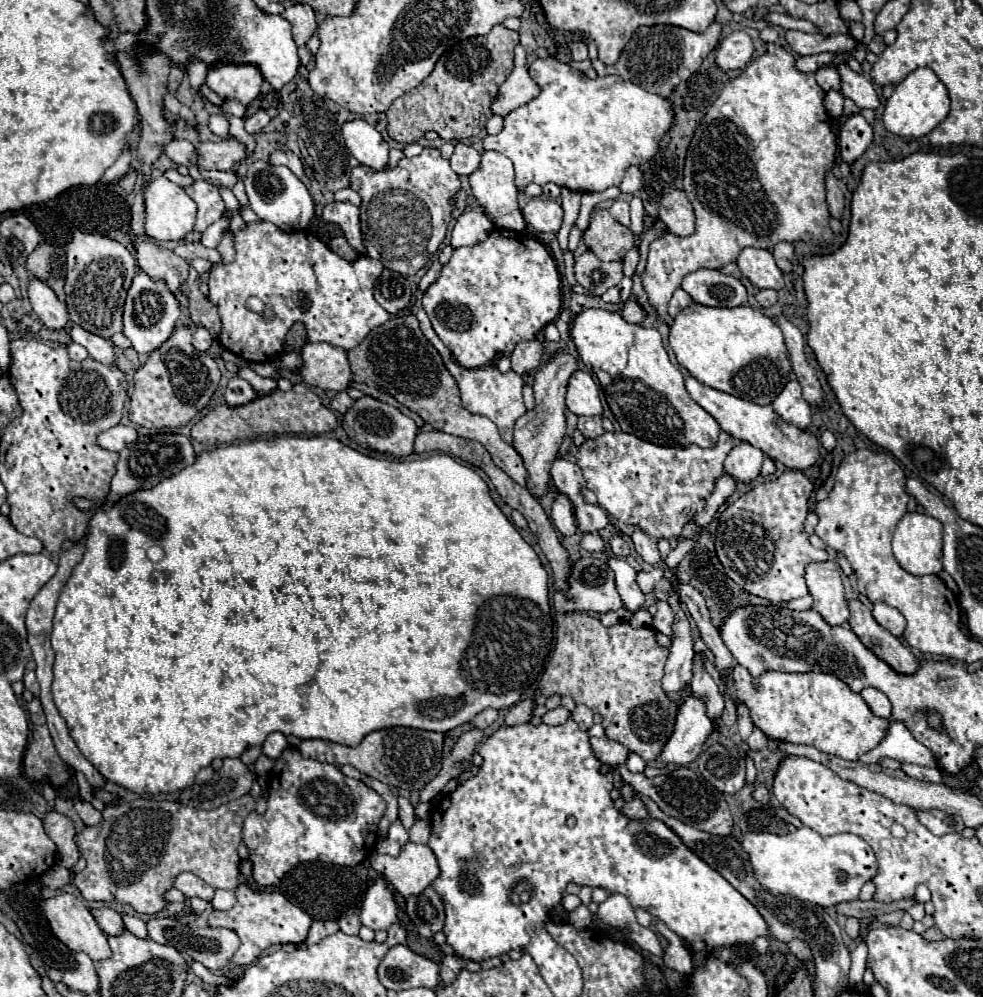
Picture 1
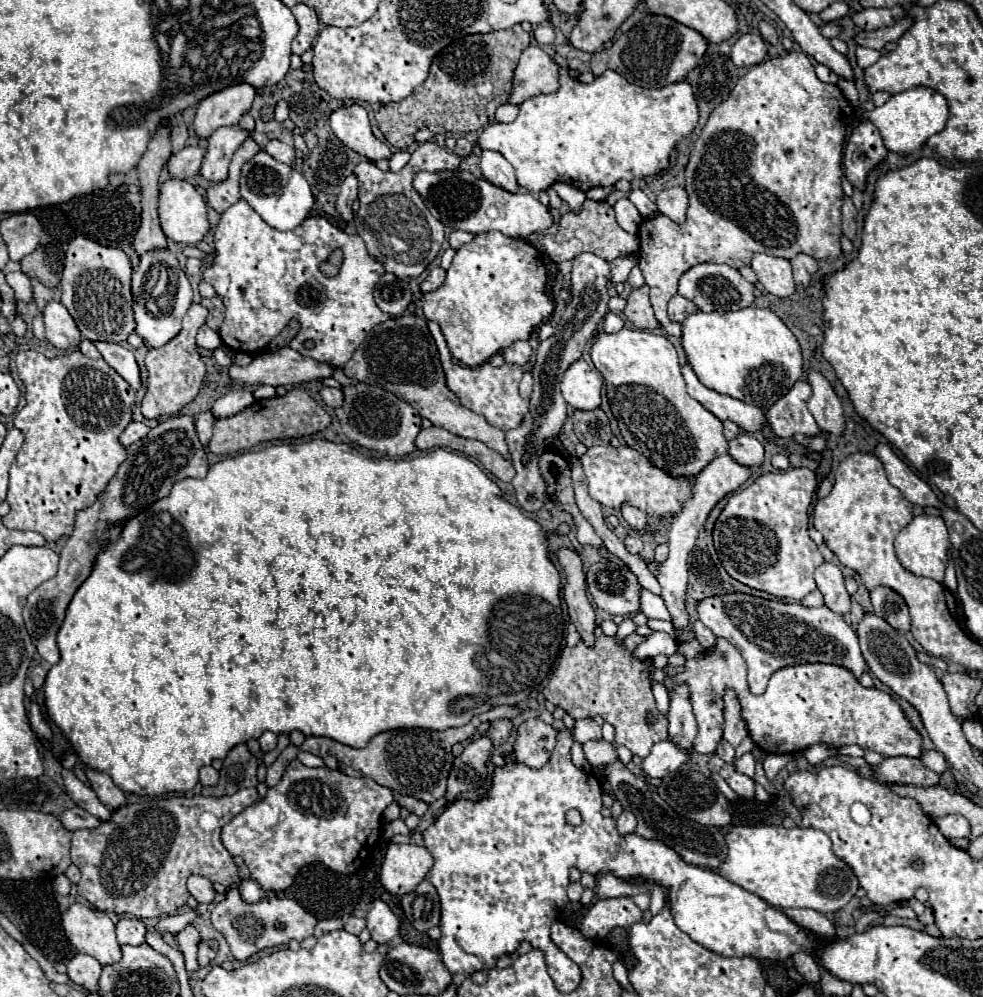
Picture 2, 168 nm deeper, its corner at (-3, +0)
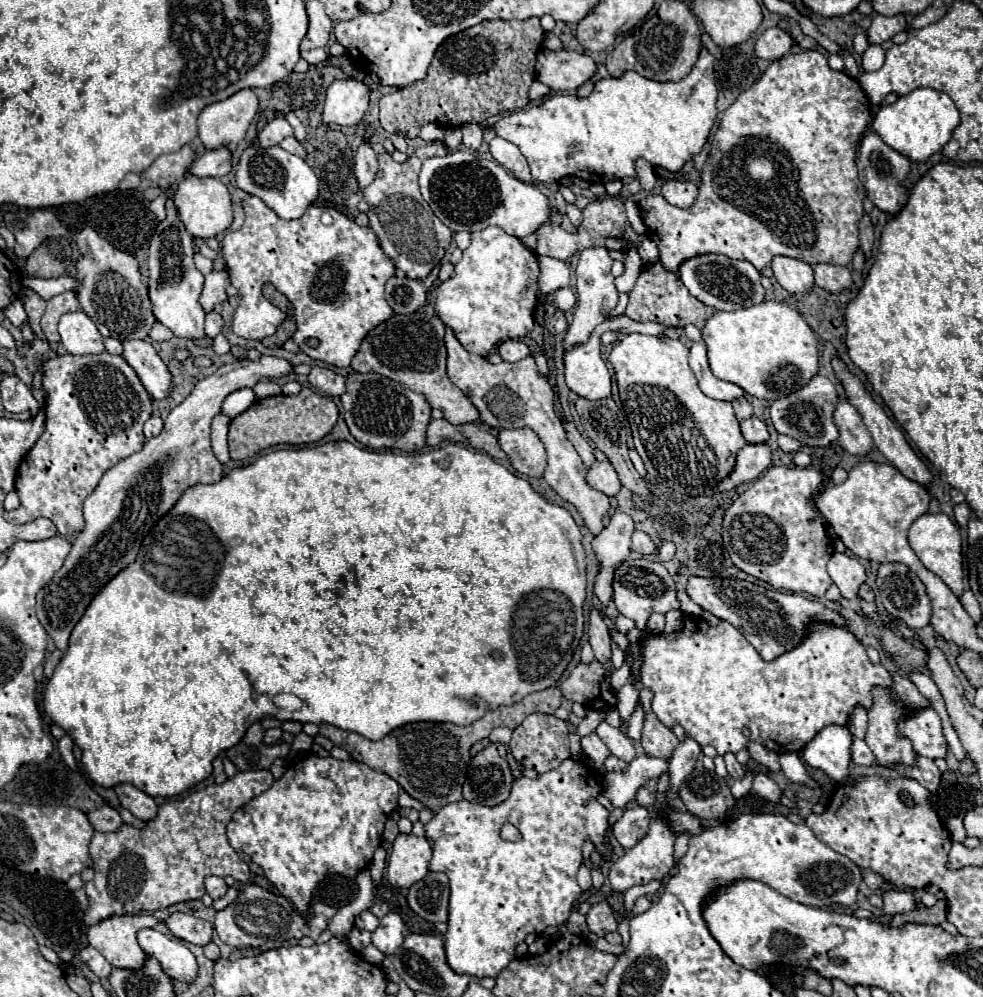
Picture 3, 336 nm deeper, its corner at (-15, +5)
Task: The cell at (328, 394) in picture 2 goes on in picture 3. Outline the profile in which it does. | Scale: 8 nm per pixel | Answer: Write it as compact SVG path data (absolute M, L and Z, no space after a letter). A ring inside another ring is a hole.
M314 366L310 376L308 376L312 388L316 388L318 392L322 394L328 394L328 396L340 396L344 392L344 376L328 370L328 368L320 368L320 366Z

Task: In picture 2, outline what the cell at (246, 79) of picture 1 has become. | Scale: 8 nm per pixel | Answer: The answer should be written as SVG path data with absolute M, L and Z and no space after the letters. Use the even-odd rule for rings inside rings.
M250 83L224 87L198 103L194 129L198 137L210 137L222 125L236 125L250 111L256 89Z

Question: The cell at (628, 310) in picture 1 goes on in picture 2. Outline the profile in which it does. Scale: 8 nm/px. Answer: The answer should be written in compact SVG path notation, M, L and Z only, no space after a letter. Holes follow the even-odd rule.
M608 313L608 315L604 317L604 331L606 331L606 333L616 333L616 331L620 331L622 327L624 327L624 319L622 319L620 315Z

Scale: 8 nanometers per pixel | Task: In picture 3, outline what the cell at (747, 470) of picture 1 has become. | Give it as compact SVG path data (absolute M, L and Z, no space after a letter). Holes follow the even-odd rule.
M756 416L742 420L742 422L740 422L740 428L742 428L742 436L746 438L746 442L750 442L750 444L762 444L762 442L768 442L768 430L766 430L766 424L764 424L762 420L758 420Z

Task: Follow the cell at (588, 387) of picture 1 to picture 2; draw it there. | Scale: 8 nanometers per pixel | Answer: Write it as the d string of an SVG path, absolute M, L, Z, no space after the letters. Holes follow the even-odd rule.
M584 359L568 367L560 387L566 403L572 405L574 409L592 411L600 407L602 375L594 367L590 367Z

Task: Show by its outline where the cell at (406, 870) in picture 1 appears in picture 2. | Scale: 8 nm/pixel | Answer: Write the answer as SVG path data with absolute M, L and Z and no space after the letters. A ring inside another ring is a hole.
M390 845L380 869L380 883L392 895L412 893L428 875L434 857L420 845Z

